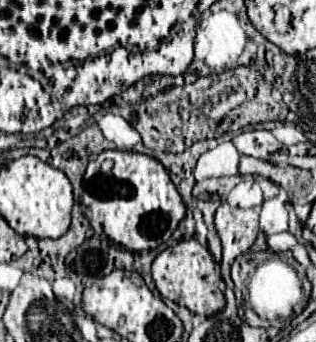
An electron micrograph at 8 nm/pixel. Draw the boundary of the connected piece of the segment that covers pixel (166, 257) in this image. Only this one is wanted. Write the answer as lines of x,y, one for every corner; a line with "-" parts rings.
195,239
179,241
177,245
165,249
153,261
151,275
153,275
155,287
161,293
161,297
187,307
195,315
211,317
225,307
225,295
223,295
225,283
219,273
219,267
217,267
213,255
205,247
201,247

